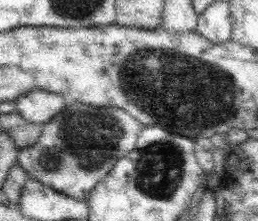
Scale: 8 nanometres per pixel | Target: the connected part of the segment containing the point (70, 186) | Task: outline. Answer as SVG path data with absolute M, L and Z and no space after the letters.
M78 102L66 104L60 113L42 125L42 136L38 138L38 142L28 148L19 149L18 163L26 171L27 176L38 179L43 185L54 188L58 192L83 201L88 200L90 191L106 176L107 172L110 172L116 161L136 148L137 138L142 130L142 124L122 108L112 105L96 107Z

